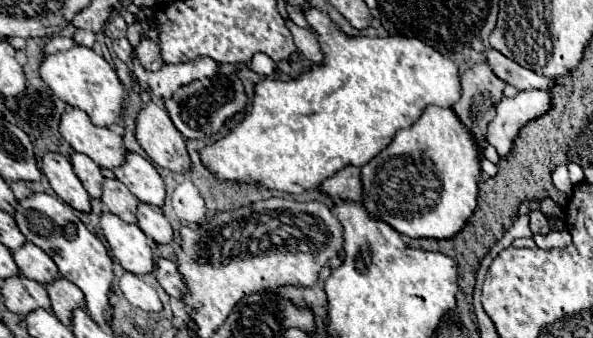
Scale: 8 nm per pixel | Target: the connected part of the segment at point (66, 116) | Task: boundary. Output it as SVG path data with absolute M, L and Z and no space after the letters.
M66 108L60 120L60 134L76 152L90 156L100 168L114 170L126 162L122 136L110 128L92 124L90 116L78 108Z

